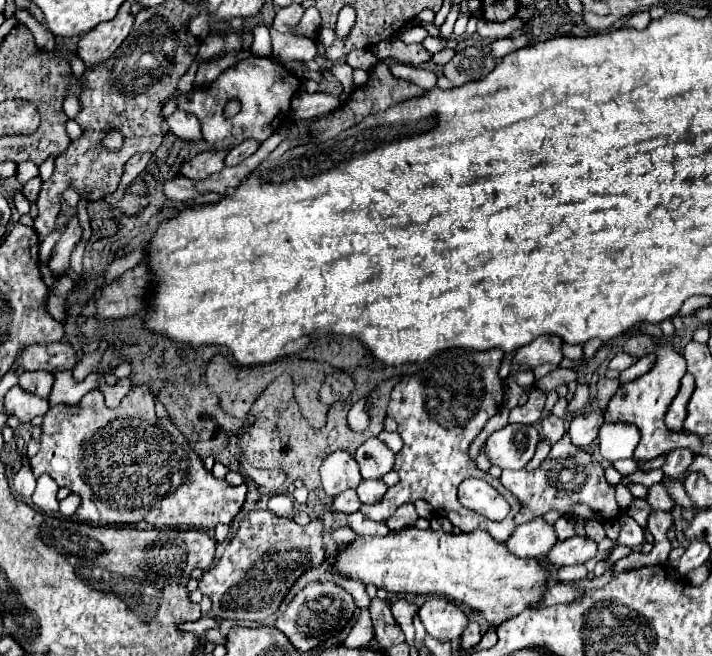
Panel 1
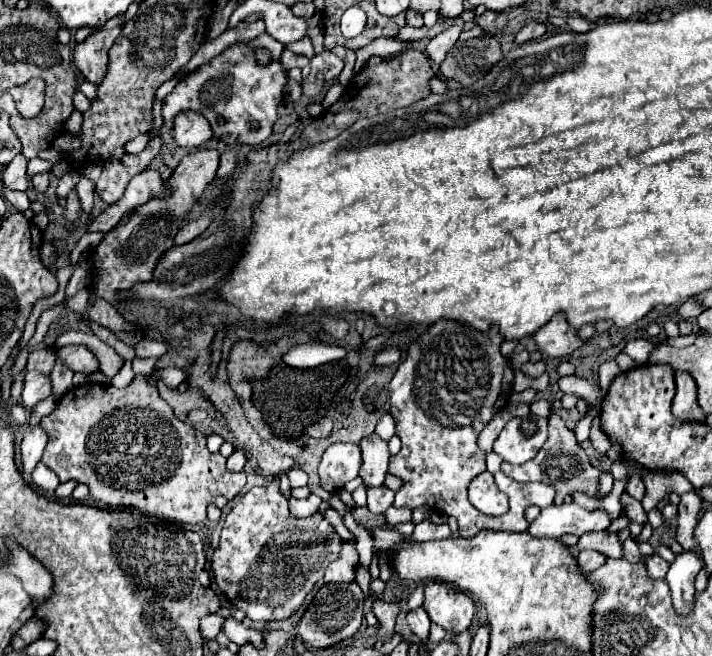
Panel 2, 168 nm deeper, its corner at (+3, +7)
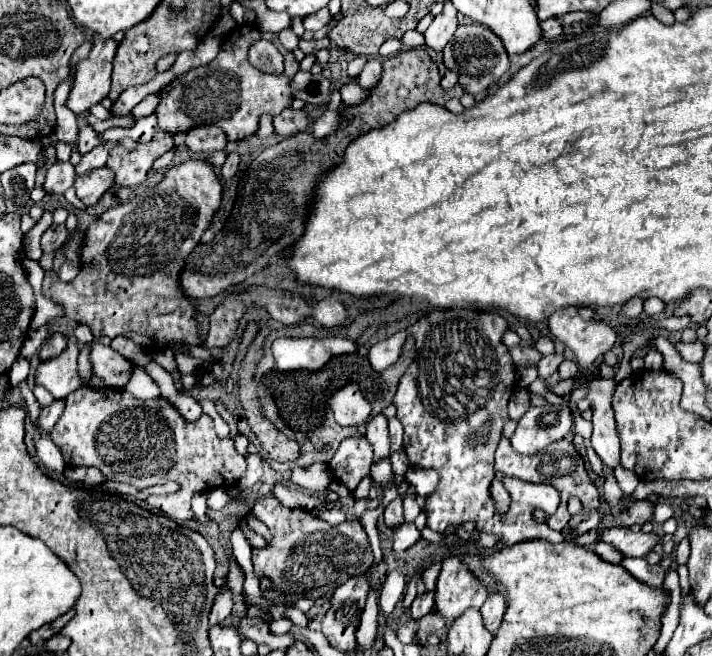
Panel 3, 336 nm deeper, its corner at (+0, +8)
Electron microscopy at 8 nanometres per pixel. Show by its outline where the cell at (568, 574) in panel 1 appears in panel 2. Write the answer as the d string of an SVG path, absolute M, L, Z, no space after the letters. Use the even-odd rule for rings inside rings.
M587 549L587 551L581 551L579 555L577 555L577 561L579 561L579 565L581 565L581 569L583 571L595 571L599 565L603 565L605 563L605 555L603 553L599 553L599 551L591 551L591 549Z

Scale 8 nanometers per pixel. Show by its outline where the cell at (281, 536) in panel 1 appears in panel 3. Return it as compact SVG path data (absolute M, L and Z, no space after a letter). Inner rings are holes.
M274 494L254 500L242 520L248 520L250 516L264 522L272 534L272 542L264 548L252 548L252 564L258 580L268 578L272 582L270 590L276 598L298 600L310 590L328 586L344 572L348 576L364 574L374 562L370 542L360 520L346 520L344 524L330 526L322 518L312 516L306 508L282 506Z

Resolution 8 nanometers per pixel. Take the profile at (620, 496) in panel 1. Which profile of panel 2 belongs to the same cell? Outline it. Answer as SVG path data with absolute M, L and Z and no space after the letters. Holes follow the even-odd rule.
M623 493L623 497L621 497L621 503L623 503L623 509L625 509L625 515L627 517L631 517L633 521L637 521L637 523L649 523L649 519L647 519L647 513L645 513L645 509L641 507L641 503L637 501L637 499L633 499L631 495L627 495L627 493Z

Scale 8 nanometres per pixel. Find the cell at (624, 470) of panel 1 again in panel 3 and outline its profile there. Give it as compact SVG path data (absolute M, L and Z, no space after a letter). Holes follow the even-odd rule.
M640 500L635 502L627 509L627 514L604 514L600 518L602 528L612 528L612 526L622 526L630 528L634 524L644 524L652 516L652 502Z

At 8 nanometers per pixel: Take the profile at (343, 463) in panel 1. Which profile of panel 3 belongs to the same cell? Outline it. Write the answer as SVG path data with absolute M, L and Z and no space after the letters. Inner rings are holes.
M364 436L346 438L338 446L338 450L328 466L330 466L334 480L344 484L348 490L354 490L358 486L360 478L364 478L364 474L370 472L372 446L368 444L368 440Z

